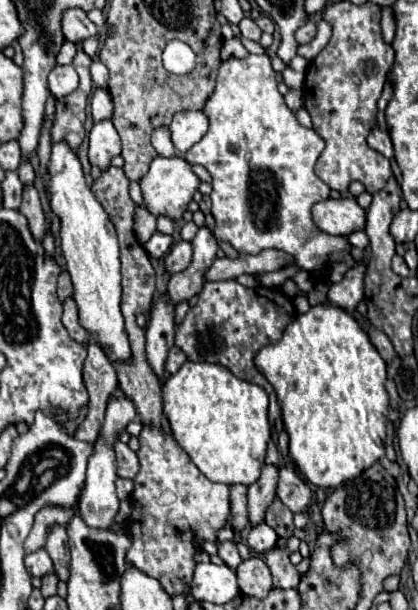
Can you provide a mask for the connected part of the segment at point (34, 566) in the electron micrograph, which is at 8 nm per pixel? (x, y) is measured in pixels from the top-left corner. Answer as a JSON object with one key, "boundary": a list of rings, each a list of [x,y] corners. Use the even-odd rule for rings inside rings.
{"boundary":[[[38,549],[38,551],[30,553],[30,555],[26,555],[24,563],[26,563],[26,569],[30,571],[32,577],[44,577],[44,575],[54,573],[52,559],[44,549]]]}

